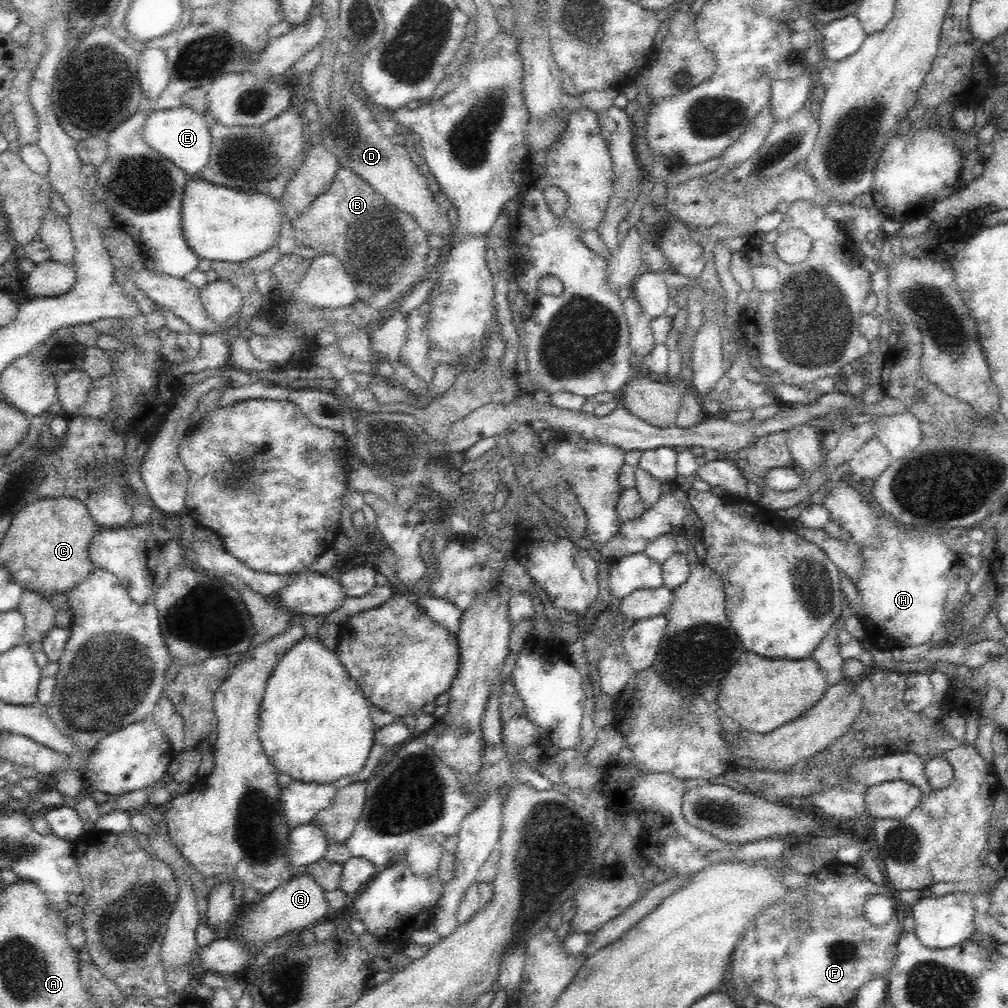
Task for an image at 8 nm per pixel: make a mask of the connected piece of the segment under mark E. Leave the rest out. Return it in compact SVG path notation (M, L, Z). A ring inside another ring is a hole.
M182 105L170 110L152 111L144 123L142 135L150 148L159 152L163 158L172 161L186 174L200 172L206 166L212 150L212 136L204 115L189 106Z

